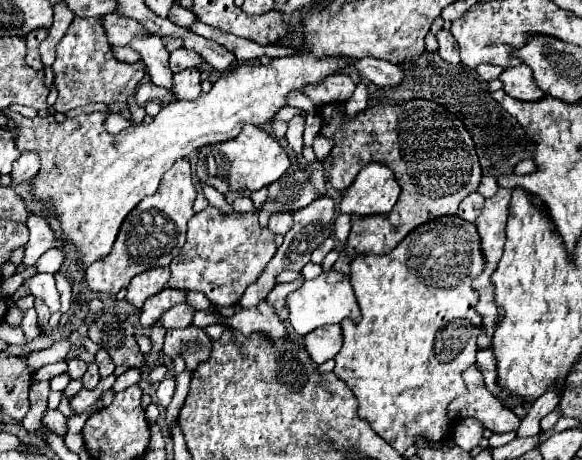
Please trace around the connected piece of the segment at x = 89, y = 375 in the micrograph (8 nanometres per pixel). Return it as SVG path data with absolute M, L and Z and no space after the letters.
M92 362L92 364L88 364L86 374L82 376L84 388L96 388L96 386L98 386L98 380L100 380L100 376L98 376L98 366L96 366L96 362Z

